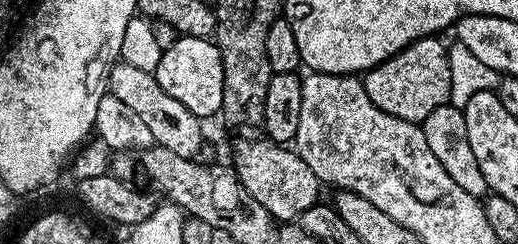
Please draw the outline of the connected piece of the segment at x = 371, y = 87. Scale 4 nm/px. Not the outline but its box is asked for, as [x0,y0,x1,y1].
[362,36,451,123]

